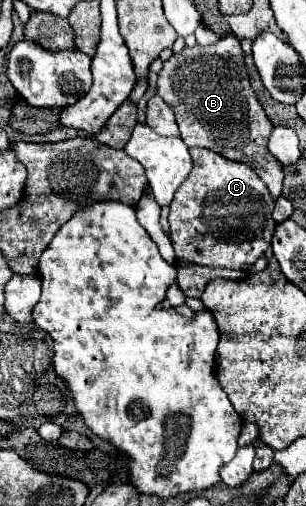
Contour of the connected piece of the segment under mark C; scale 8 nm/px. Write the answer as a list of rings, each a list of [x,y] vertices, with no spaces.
[[[194,147],[190,149],[194,169],[188,175],[188,179],[176,189],[174,199],[170,203],[170,241],[176,253],[178,261],[196,263],[204,267],[228,267],[228,269],[250,269],[270,247],[272,233],[276,227],[276,221],[272,219],[274,199],[262,179],[254,173],[252,167],[230,161],[210,149]]]

